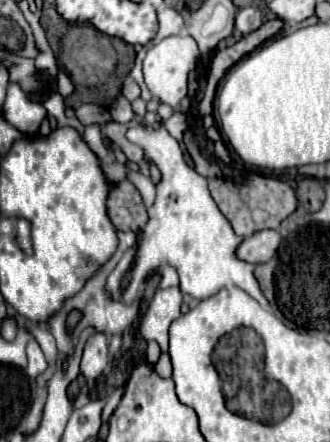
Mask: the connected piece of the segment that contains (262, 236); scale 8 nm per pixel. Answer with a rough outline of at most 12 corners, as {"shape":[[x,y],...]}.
{"shape":[[272,229],[246,237],[236,257],[264,263],[274,255],[282,237]]}

